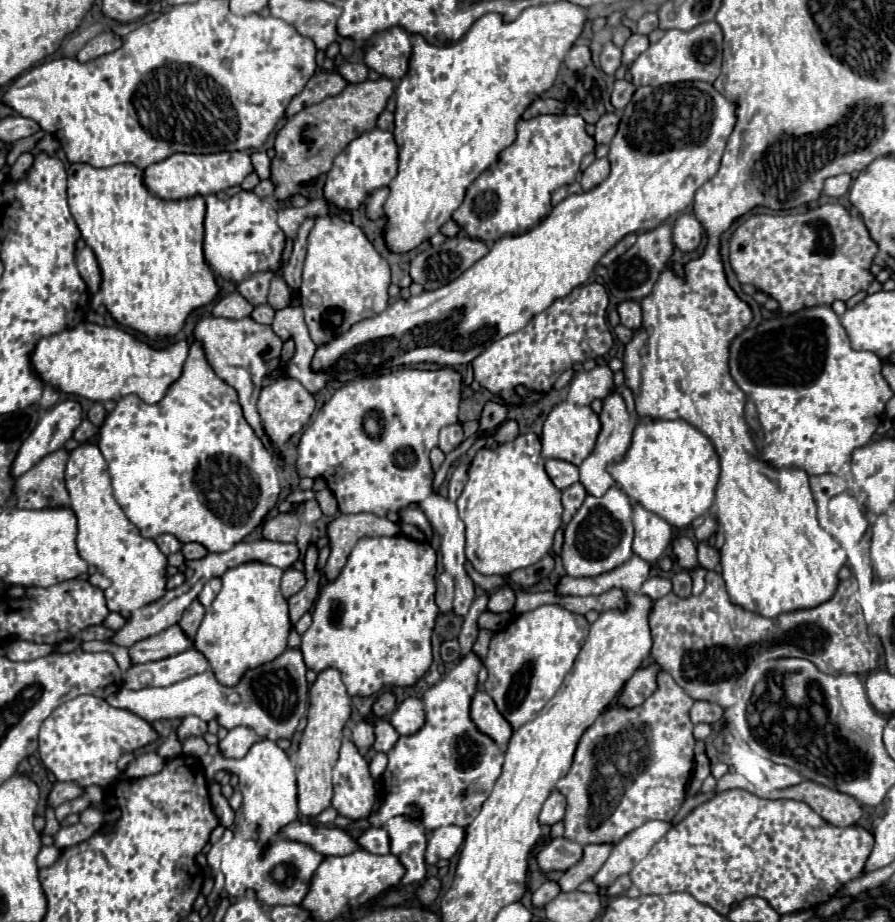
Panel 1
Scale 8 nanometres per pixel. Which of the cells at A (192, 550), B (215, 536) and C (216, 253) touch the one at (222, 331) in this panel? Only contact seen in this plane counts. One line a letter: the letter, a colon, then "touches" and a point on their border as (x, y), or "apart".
A: apart
B: touches (237, 396)
C: apart

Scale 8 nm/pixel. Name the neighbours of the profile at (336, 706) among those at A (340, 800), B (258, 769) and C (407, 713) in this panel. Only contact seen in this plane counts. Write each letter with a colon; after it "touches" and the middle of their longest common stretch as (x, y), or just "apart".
A: touches (330, 775)
B: touches (296, 781)
C: apart

